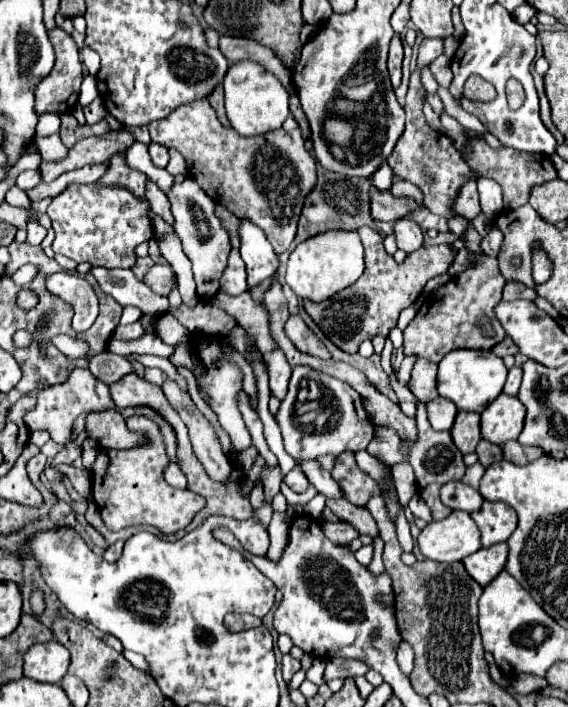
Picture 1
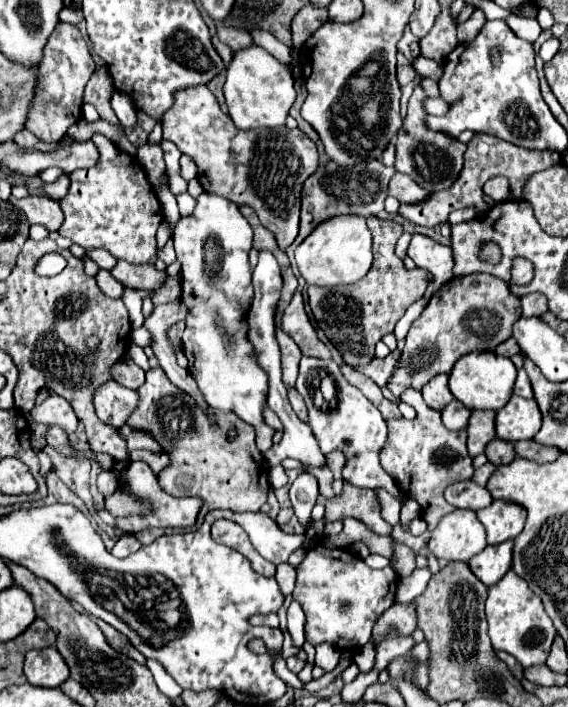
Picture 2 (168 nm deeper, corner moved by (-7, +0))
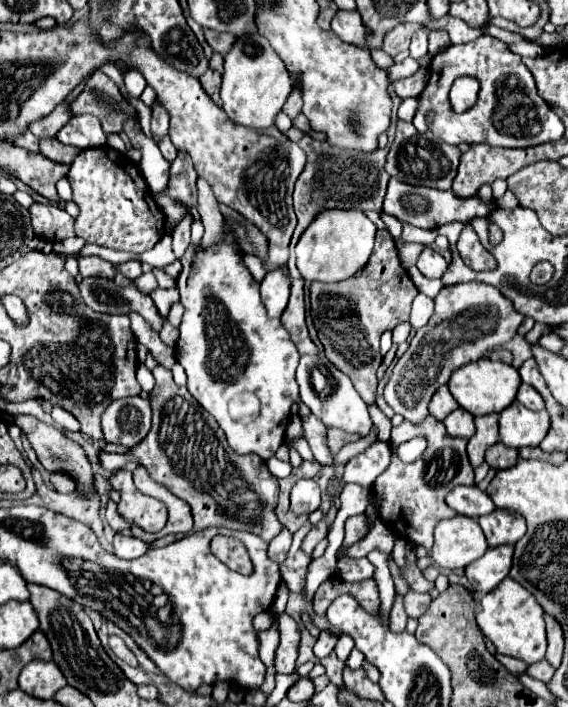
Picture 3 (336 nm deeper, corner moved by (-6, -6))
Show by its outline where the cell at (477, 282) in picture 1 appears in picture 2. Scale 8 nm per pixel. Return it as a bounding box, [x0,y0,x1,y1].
[389,273,521,397]

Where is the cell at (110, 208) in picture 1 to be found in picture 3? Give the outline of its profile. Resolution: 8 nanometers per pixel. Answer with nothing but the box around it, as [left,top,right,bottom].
[68,147,164,253]

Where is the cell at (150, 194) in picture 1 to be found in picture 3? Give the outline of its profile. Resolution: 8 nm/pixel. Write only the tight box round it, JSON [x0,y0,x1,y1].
[152,101,170,139]

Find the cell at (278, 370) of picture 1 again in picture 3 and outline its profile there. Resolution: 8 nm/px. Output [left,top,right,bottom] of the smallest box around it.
[302,415,332,465]

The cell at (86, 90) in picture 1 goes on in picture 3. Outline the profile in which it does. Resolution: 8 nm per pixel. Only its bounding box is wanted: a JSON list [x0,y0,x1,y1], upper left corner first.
[56,115,106,149]

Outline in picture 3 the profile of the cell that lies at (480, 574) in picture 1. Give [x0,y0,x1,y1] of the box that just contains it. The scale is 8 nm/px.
[466,545,512,593]

